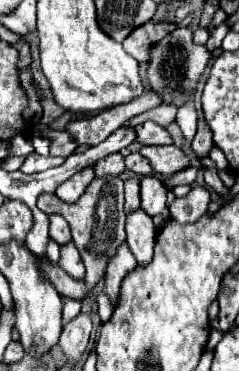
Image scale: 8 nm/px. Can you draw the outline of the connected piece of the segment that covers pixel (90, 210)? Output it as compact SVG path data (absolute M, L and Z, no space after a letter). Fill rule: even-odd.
M120 176L94 178L88 184L86 192L80 196L80 200L74 204L62 202L56 194L40 194L38 208L46 214L62 214L68 220L68 224L72 228L72 240L74 240L76 248L80 250L82 262L86 266L84 284L88 288L94 288L96 282L102 278L102 268L106 268L108 256L112 256L114 248L118 248L118 244L126 238L124 236L126 212L124 212L124 182L122 182L122 178Z

